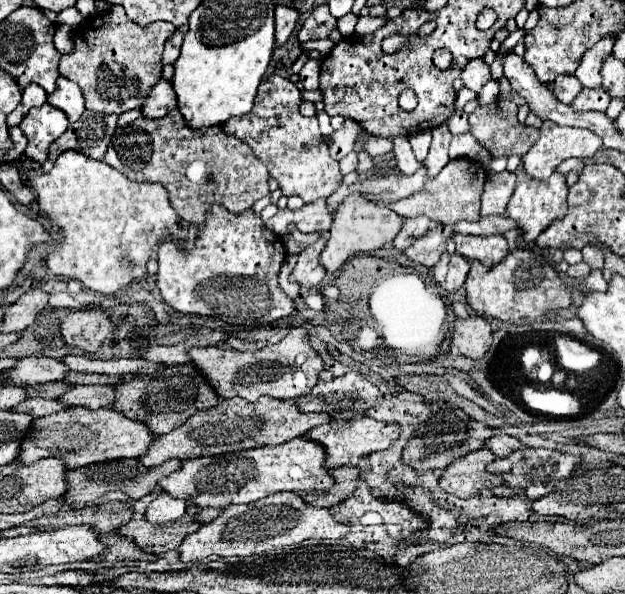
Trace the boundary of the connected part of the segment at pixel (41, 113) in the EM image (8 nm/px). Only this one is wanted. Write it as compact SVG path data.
M45 103L41 107L31 109L19 123L19 129L25 133L29 141L25 155L37 163L43 163L47 159L49 145L59 135L63 135L67 127L69 127L67 117L53 105Z

